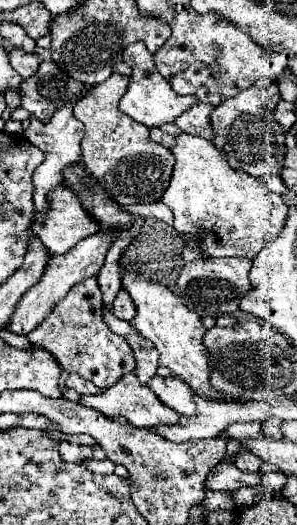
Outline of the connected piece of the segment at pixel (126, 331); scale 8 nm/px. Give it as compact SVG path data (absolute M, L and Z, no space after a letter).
M110 309L104 313L104 321L108 323L108 327L114 333L122 335L128 341L128 345L132 347L134 357L136 357L136 369L134 369L134 373L136 373L138 381L142 385L146 385L146 381L150 377L154 377L156 375L156 369L158 369L158 353L156 353L156 347L152 345L152 341L148 341L146 337L142 337L128 321L118 319Z

